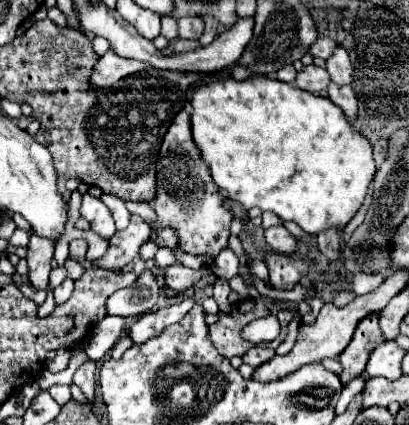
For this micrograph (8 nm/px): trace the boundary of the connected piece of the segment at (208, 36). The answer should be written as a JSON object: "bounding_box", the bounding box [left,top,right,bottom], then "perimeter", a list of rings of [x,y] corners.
{"bounding_box":[198,17,220,47],"perimeter":[[[204,17],[204,23],[206,23],[206,29],[204,29],[202,37],[198,39],[198,45],[200,45],[200,47],[206,47],[206,45],[210,45],[210,43],[214,41],[214,37],[216,37],[216,33],[218,33],[218,25],[220,25],[220,23],[216,23],[212,17]]]}

